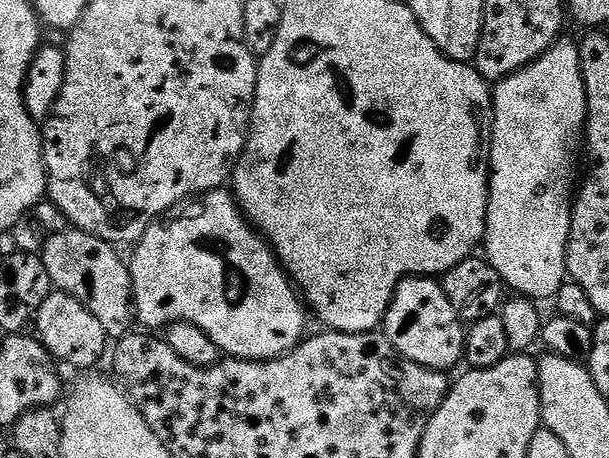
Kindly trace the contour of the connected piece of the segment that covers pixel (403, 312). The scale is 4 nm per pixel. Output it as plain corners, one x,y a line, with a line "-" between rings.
411,275
400,281
386,311
384,333
405,359
433,371
450,373
457,363
463,362
466,332
463,319
452,309
452,301
448,301
437,278

